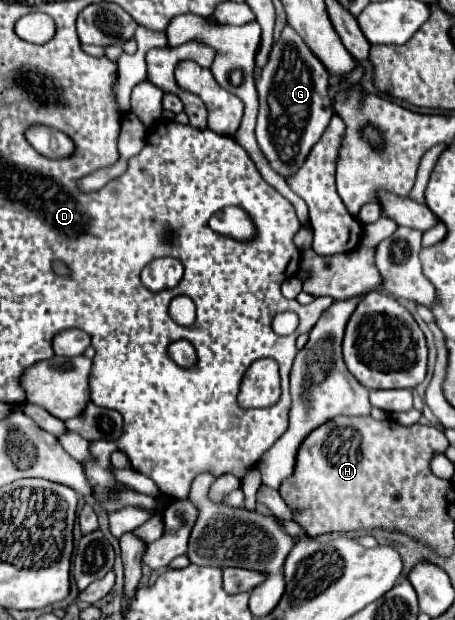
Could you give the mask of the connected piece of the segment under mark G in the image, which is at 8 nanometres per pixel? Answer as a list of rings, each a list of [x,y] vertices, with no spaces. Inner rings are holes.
[[[289,23],[285,25],[281,37],[273,43],[269,61],[257,81],[257,91],[257,143],[271,167],[279,175],[287,177],[303,165],[309,149],[315,145],[315,141],[319,141],[333,117],[329,99],[329,71]]]

